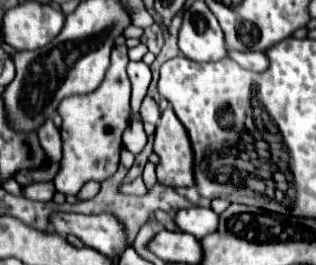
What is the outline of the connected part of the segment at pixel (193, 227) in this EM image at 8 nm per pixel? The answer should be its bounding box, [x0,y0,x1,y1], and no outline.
[174,206,218,240]

